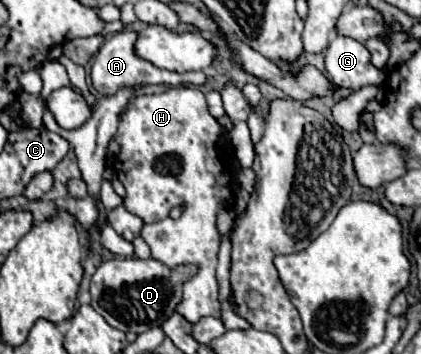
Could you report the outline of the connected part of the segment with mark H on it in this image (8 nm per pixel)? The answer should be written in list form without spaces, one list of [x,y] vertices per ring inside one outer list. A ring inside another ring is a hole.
[[[180,85],[170,86],[163,93],[135,97],[121,115],[121,129],[117,131],[115,141],[121,145],[121,151],[113,163],[113,169],[115,169],[117,179],[125,185],[126,195],[123,205],[147,223],[141,231],[141,237],[151,247],[153,259],[165,263],[167,267],[177,267],[179,263],[199,265],[197,275],[189,279],[187,283],[183,283],[183,299],[177,307],[177,313],[183,315],[189,323],[197,323],[201,317],[221,317],[219,283],[215,277],[217,253],[219,253],[219,243],[221,243],[219,229],[217,229],[217,215],[219,211],[227,207],[225,189],[221,187],[223,185],[235,187],[241,165],[233,153],[233,147],[229,145],[229,137],[225,129],[209,113],[205,95],[196,87]],[[177,203],[179,207],[183,207],[181,217],[179,219],[167,217],[169,209],[177,207]]]

